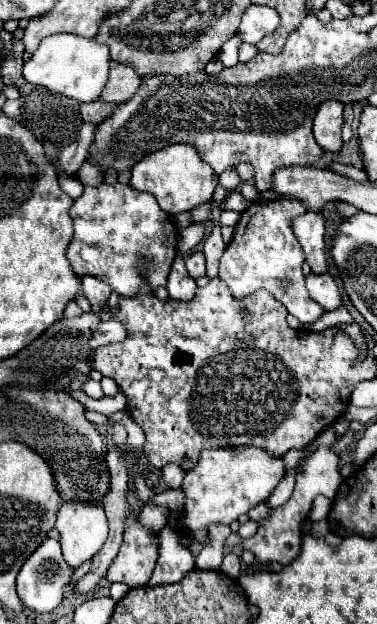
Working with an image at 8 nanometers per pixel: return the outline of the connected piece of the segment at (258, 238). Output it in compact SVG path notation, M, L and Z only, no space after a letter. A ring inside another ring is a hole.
M290 197L252 203L242 213L234 231L234 239L226 245L220 257L218 277L230 287L236 299L246 299L252 291L264 289L274 299L278 299L300 323L314 323L324 313L324 309L312 301L306 291L306 277L302 275L302 265L306 259L300 241L292 231L294 219L304 213L308 213L308 207L304 207L300 199Z

